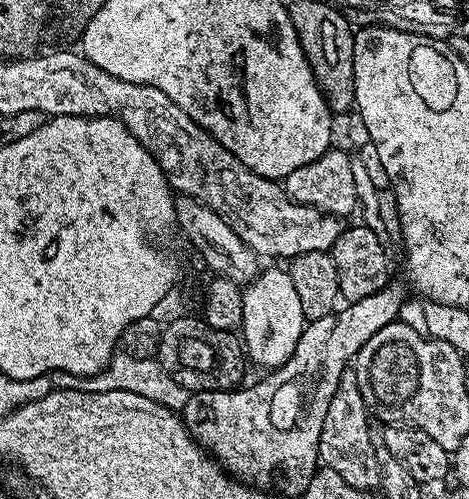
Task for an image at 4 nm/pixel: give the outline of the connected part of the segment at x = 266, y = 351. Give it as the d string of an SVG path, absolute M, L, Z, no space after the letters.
M272 265L269 271L261 270L242 291L242 346L247 358L260 367L268 367L264 369L281 367L291 357L306 326L294 281L290 281L287 270L280 268L279 271L276 267L279 266Z

